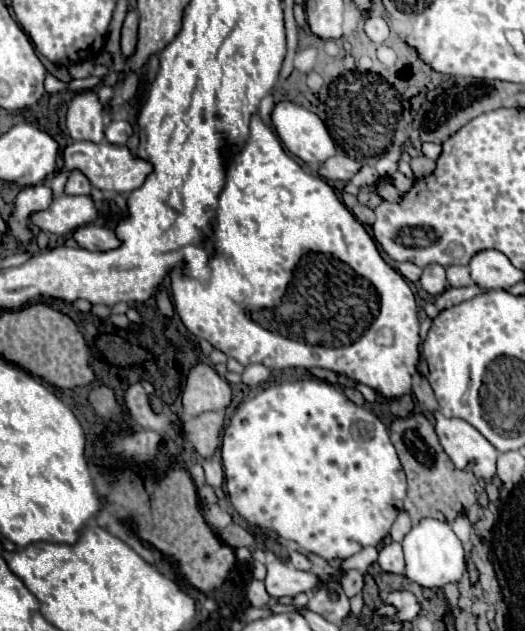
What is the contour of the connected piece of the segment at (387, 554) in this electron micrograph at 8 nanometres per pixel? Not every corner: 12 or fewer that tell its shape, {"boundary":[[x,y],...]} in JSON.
{"boundary":[[398,542],[380,550],[378,564],[384,572],[402,574],[404,556]]}

